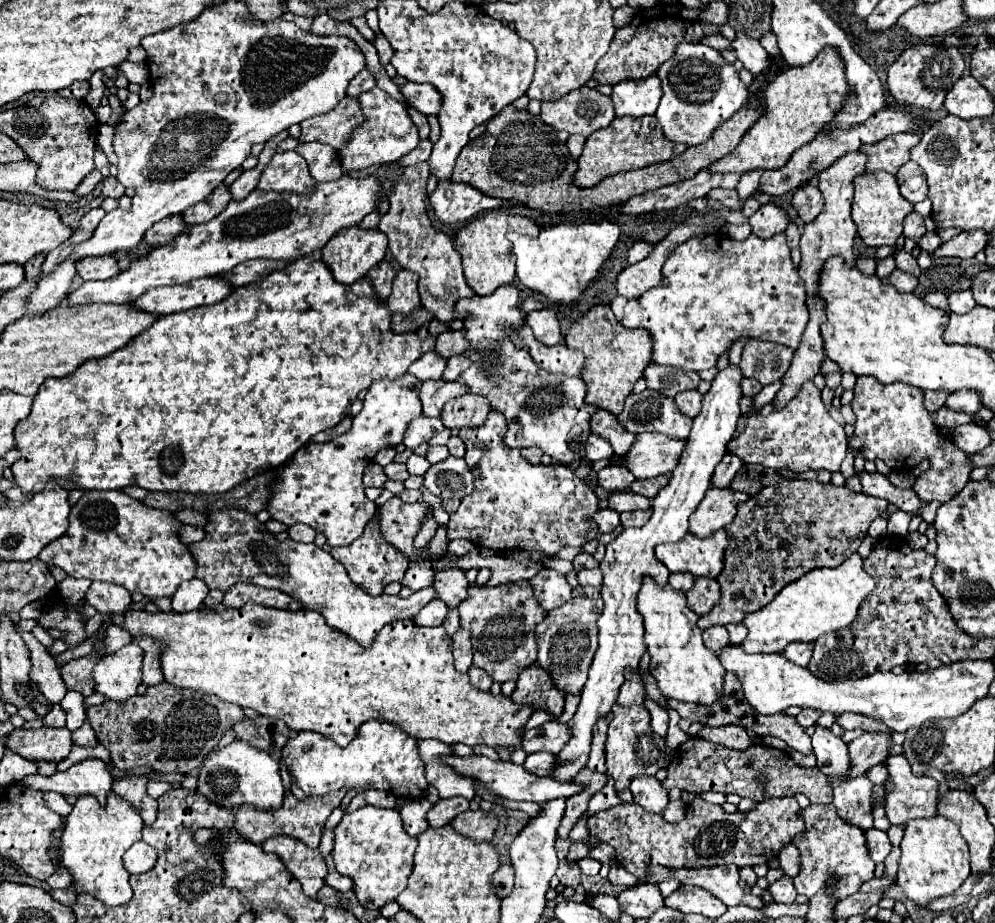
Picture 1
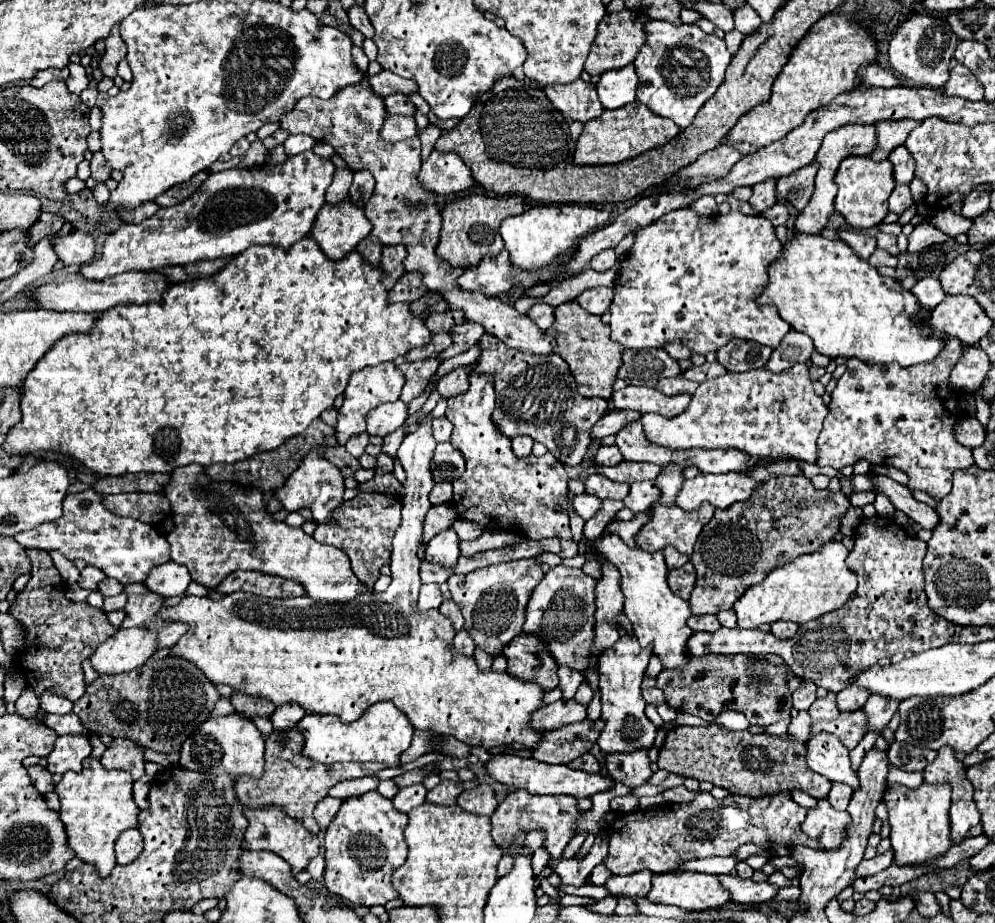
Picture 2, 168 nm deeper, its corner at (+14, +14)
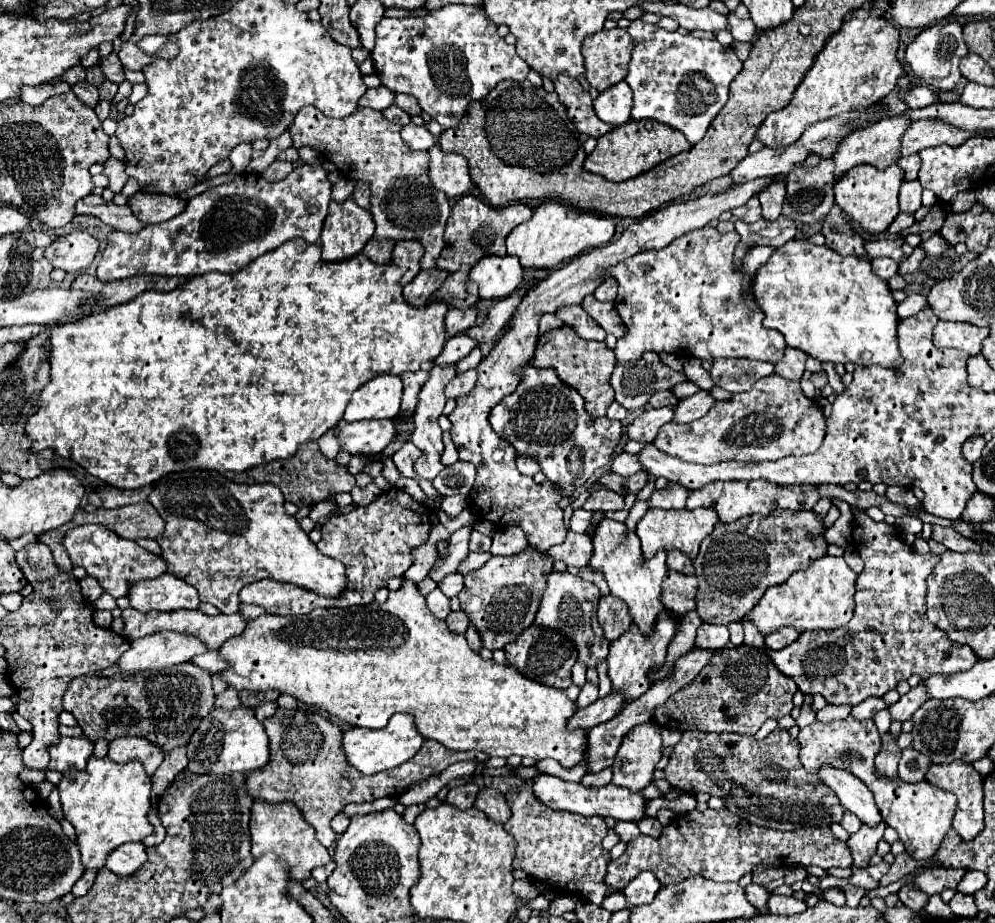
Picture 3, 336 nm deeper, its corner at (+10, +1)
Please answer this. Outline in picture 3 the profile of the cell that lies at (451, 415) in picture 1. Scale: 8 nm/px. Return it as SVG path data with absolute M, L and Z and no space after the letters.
M469 369L469 371L453 377L445 385L445 397L447 399L459 399L459 397L467 395L475 387L475 379L477 379L477 371L475 369Z

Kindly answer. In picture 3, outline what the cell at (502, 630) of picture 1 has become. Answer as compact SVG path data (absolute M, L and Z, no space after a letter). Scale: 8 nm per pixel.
M527 547L527 551L513 557L491 557L485 567L465 575L465 587L457 597L461 601L461 609L479 631L483 647L491 651L503 649L533 623L551 567L551 559L545 559L543 553Z

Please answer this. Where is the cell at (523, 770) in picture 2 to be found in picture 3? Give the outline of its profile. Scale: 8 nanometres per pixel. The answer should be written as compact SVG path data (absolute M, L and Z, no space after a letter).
M541 773L537 777L533 777L533 795L537 799L541 799L541 803L545 803L551 809L565 809L565 811L573 811L579 815L599 815L599 817L613 817L613 819L623 819L623 821L639 821L643 819L643 809L645 809L645 799L641 793L631 793L625 787L617 787L617 785L605 785L605 787L585 787L581 783L569 783L563 781L559 777Z

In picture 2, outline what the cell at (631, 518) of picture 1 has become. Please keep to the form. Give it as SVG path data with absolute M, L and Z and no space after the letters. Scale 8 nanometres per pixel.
M649 480L649 482L633 482L631 492L623 502L629 510L637 514L637 512L649 510L649 506L657 502L657 498L661 498L661 490L657 490L657 484Z

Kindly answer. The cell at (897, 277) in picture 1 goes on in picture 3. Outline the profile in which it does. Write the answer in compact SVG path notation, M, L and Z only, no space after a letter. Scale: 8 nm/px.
M889 257L873 259L873 261L871 261L871 265L873 265L873 273L875 273L877 277L881 277L883 281L887 281L887 279L895 277L895 275L897 275L897 271L899 271L899 263L897 263L897 261L893 261L893 259L889 259Z

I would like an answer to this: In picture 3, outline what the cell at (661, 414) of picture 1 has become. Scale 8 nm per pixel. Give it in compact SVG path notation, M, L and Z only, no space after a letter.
M699 391L687 399L681 399L675 407L675 423L691 423L695 419L701 419L709 407L715 403L715 399L707 391Z

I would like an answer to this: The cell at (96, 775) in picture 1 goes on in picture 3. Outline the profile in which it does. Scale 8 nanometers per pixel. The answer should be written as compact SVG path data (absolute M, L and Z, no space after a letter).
M61 737L59 745L49 747L51 761L49 769L55 769L59 773L65 773L69 769L85 769L87 759L93 755L93 743L89 743L85 737Z

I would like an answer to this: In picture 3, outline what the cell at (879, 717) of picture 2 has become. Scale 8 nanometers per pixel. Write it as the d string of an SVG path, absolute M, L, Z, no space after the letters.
M921 683L911 689L907 695L901 695L901 699L893 705L889 705L889 713L891 713L891 719L893 721L907 721L911 719L911 715L925 703L925 689L921 687Z

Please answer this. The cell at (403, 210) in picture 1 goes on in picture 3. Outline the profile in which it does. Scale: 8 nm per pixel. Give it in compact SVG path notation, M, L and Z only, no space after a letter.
M301 107L289 127L293 147L311 147L333 161L347 179L369 183L371 215L377 223L375 235L379 239L417 239L425 247L421 269L433 269L443 249L443 233L451 207L445 193L435 189L427 177L429 153L409 151L399 131L401 125L387 121L381 111L369 107L359 107L353 115L343 119L327 117L317 111L317 107Z

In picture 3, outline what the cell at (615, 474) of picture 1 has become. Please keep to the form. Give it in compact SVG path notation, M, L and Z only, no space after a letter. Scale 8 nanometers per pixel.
M621 453L611 461L611 471L621 475L621 477L627 477L627 475L633 475L633 473L641 471L641 467L637 467L637 457L635 455Z

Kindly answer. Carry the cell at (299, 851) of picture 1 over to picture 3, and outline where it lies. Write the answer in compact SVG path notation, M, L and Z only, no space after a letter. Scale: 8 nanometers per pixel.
M253 803L249 831L251 831L253 857L259 859L265 853L275 853L281 861L287 863L289 875L299 883L309 879L311 871L315 867L323 867L331 861L327 847L323 847L315 839L313 827L299 815L299 811L297 811L297 807L293 807L293 803L279 803L277 807L269 807L265 803Z

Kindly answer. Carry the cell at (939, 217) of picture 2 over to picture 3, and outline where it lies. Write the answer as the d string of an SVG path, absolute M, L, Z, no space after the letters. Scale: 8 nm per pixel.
M937 231L927 241L923 241L921 247L927 251L927 255L939 255L939 253L945 253L951 247L951 243Z

